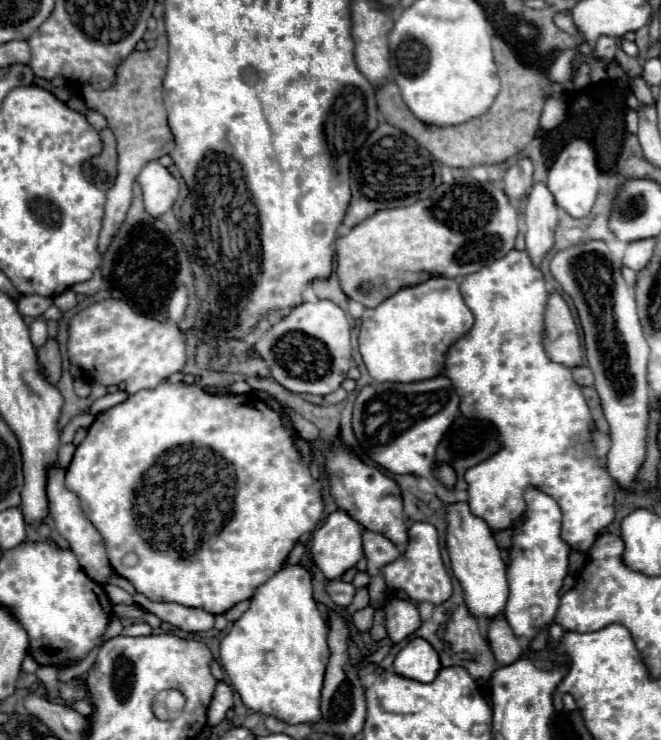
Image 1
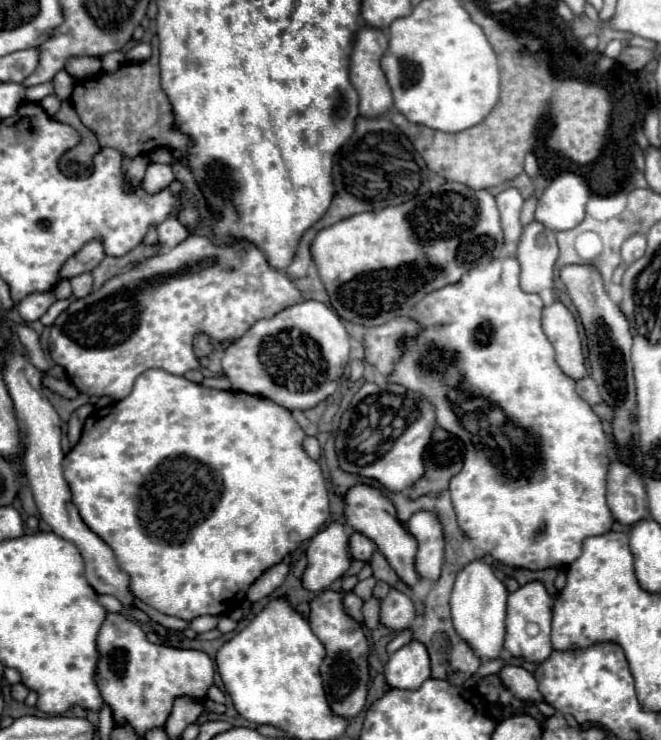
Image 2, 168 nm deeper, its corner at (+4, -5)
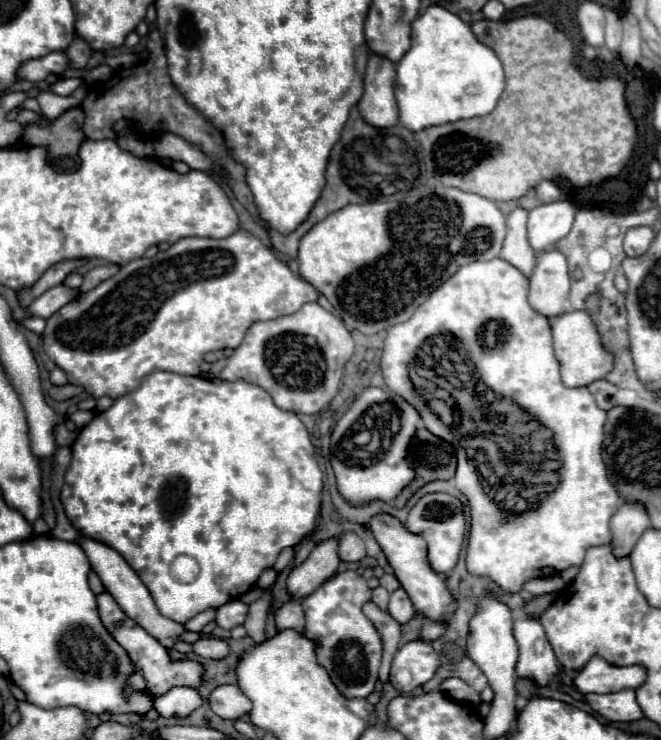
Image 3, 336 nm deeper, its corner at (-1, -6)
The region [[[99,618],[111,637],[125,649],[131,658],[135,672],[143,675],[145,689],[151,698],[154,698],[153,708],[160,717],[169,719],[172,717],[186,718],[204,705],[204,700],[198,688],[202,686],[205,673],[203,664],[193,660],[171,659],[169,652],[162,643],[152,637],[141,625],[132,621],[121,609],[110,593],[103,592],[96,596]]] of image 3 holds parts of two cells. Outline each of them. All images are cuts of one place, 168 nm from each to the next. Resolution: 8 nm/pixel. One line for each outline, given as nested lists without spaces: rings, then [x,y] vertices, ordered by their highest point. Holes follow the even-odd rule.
[[[103,592],[96,598],[99,618],[101,618],[103,626],[111,634],[111,637],[125,649],[128,657],[131,658],[135,672],[143,675],[144,691],[151,695],[151,698],[165,695],[173,687],[200,688],[202,686],[205,673],[203,664],[193,660],[171,659],[167,648],[147,633],[147,630],[144,630],[141,625],[132,621],[110,593]]]
[[[173,687],[165,695],[154,697],[153,701],[153,708],[164,719],[189,717],[202,705],[204,705],[203,697],[198,688],[192,687]]]

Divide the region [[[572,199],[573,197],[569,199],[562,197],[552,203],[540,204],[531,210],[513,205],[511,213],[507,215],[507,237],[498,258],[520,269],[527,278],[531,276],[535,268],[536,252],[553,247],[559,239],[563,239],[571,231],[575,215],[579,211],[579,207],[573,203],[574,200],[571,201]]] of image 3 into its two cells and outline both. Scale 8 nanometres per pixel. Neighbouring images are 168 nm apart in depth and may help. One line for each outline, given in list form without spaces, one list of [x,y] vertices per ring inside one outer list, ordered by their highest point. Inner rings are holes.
[[[562,197],[552,203],[540,204],[528,210],[528,239],[535,252],[553,247],[571,231],[575,215],[579,211],[572,199],[573,197]]]
[[[513,205],[507,215],[507,237],[498,258],[508,261],[523,274],[531,276],[536,263],[536,252],[531,248],[528,239],[528,210],[523,206]]]

